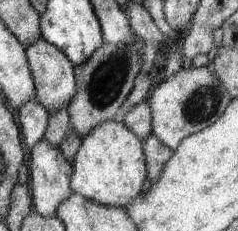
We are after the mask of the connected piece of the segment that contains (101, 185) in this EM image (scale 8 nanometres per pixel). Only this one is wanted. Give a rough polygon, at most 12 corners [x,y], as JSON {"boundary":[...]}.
{"boundary":[[105,121],[83,137],[71,189],[125,207],[141,195],[140,137]]}

